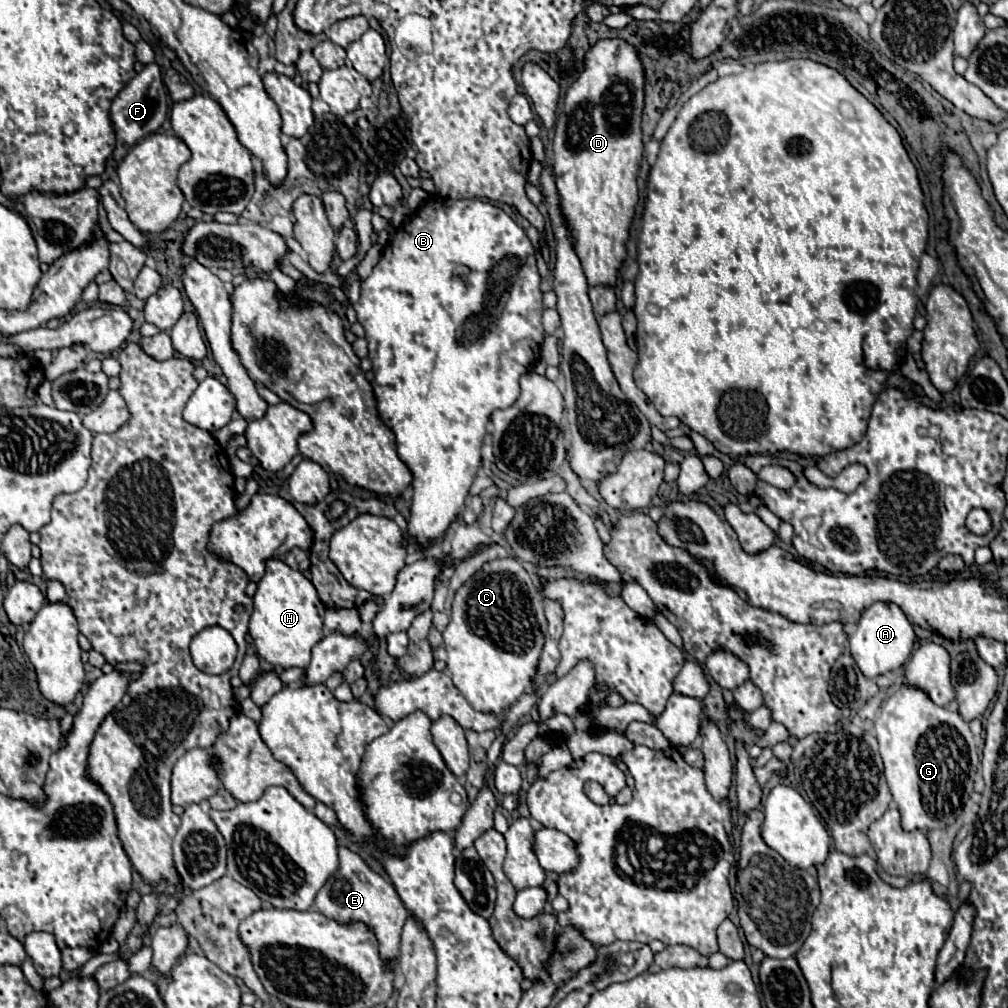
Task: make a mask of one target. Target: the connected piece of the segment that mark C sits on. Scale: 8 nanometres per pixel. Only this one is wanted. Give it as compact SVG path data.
M500 558L486 562L454 596L450 624L444 630L444 648L448 652L446 672L468 704L480 712L504 712L530 686L548 630L538 590L518 558Z

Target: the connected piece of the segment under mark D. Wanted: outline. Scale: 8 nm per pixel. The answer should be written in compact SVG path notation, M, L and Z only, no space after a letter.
M604 38L600 42L596 42L594 46L588 48L588 54L584 56L584 70L580 72L578 80L568 88L566 98L564 98L564 110L558 116L556 122L556 136L554 136L554 174L556 174L556 186L558 186L558 194L560 194L560 202L562 202L562 212L566 222L572 226L572 238L574 238L574 248L576 254L582 262L584 274L588 278L588 284L616 284L616 274L620 270L620 262L626 256L626 238L628 238L628 228L630 222L634 218L634 208L638 204L638 186L636 186L636 174L638 174L638 164L642 160L642 110L644 110L644 64L640 60L638 50L632 50L632 46L628 46L628 42L624 42L622 38Z

